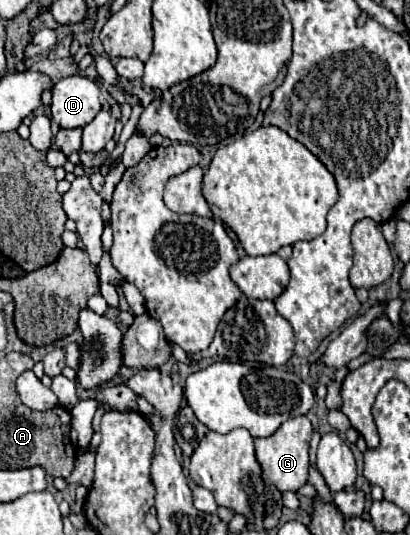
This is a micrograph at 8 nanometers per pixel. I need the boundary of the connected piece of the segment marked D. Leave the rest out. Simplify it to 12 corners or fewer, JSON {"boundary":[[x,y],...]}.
{"boundary":[[82,75],[52,87],[52,121],[62,129],[88,125],[100,89]]}

